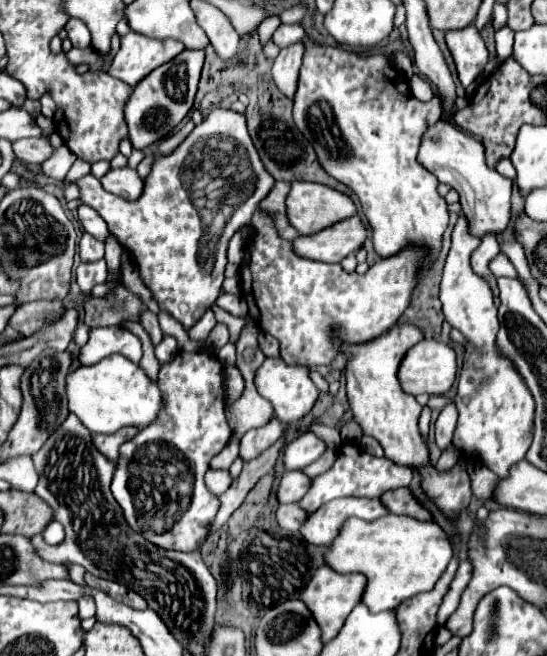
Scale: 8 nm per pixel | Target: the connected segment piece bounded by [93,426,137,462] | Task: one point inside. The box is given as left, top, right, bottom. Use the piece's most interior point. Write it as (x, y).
(109, 444)

